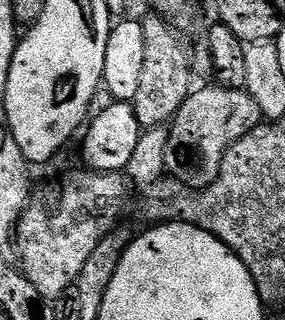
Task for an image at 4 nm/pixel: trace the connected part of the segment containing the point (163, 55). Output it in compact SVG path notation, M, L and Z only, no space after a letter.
M162 17L142 20L145 37L145 61L141 68L141 82L137 88L137 97L133 104L135 116L140 128L161 127L170 124L176 113L185 105L192 93L191 71L193 55L181 40L175 36L170 22Z

